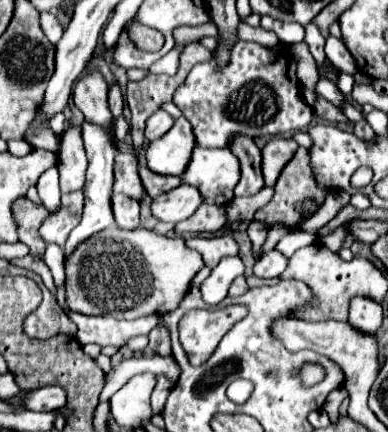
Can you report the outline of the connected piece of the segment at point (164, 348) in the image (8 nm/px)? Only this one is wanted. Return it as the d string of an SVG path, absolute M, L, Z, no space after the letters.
M164 326L154 328L148 334L148 347L162 356L170 356L170 332Z

